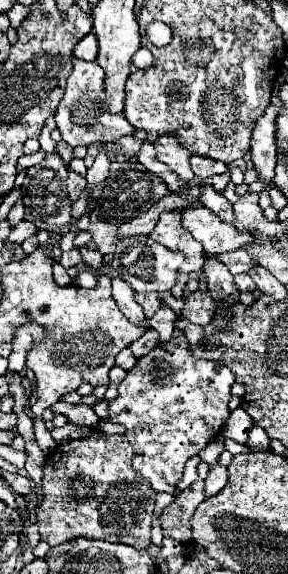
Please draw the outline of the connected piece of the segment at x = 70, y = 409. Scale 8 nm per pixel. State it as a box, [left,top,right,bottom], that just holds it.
[50,402,98,426]

